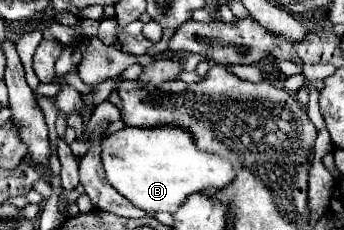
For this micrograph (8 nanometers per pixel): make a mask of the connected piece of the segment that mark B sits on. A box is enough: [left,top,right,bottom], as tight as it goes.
[101,126,233,214]

